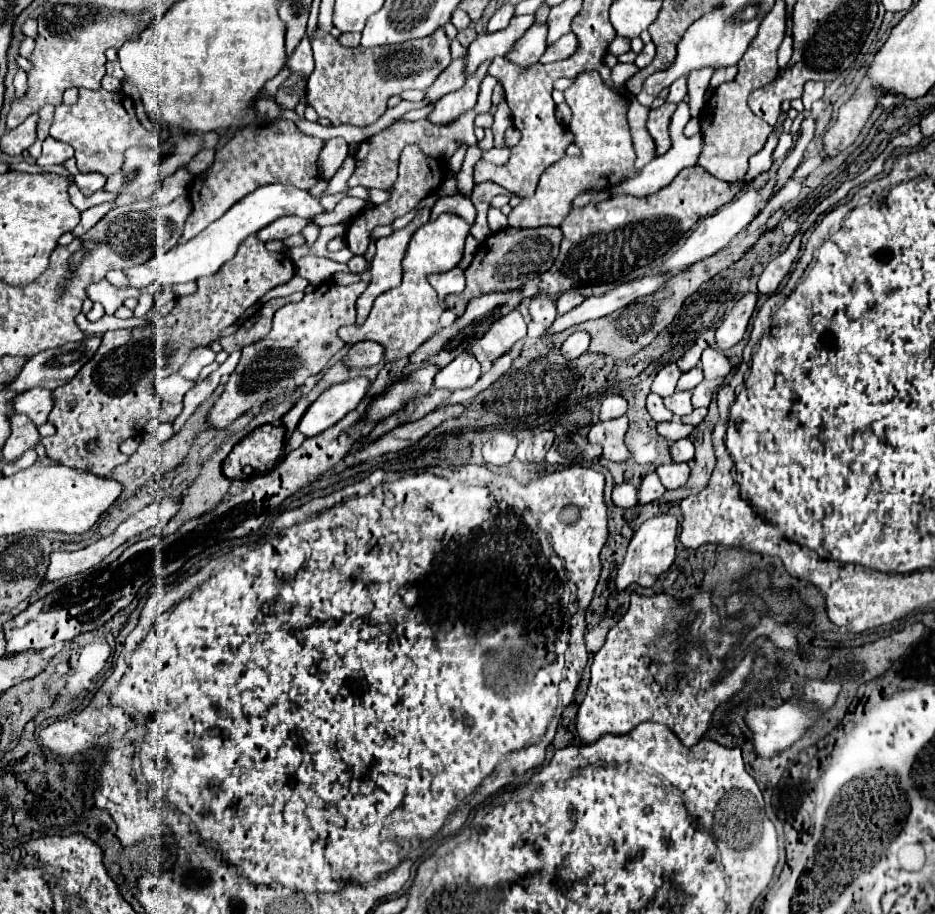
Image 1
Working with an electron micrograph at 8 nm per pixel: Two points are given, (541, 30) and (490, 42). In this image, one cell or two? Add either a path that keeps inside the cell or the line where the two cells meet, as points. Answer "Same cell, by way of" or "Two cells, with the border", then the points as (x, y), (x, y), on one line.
Two cells, with the border (506, 58), (513, 50), (513, 47), (515, 47), (515, 43), (535, 23)

